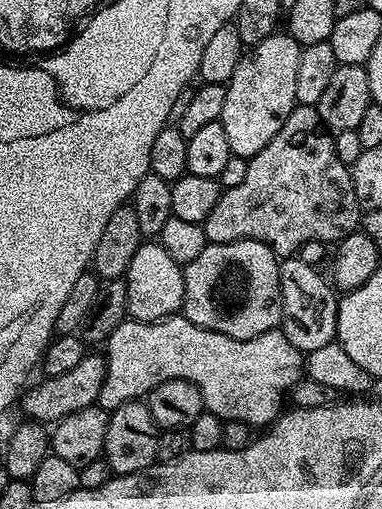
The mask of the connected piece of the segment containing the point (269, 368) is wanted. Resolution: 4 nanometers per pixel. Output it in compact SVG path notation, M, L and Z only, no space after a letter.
M173 316L170 318L163 318L160 322L125 320L118 328L114 328L114 332L108 338L104 363L106 364L106 380L102 380L102 392L100 393L100 401L98 403L99 407L103 410L109 412L114 411L122 404L143 399L154 388L158 388L158 384L162 384L166 380L181 378L190 384L194 384L198 388L198 392L202 396L204 408L207 413L216 414L222 420L230 422L245 422L245 424L250 427L259 428L259 426L266 425L267 422L268 425L275 423L276 419L280 417L282 411L285 409L284 400L286 404L286 399L289 397L290 391L295 388L296 383L302 378L302 371L306 366L306 358L302 351L298 348L294 348L294 344L290 344L290 340L286 340L284 331L280 328L271 330L270 332L262 332L262 336L254 336L250 340L238 340L237 338L226 336L222 332L214 332L213 330L202 328L186 317Z

